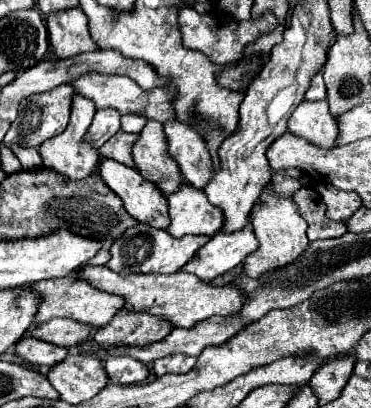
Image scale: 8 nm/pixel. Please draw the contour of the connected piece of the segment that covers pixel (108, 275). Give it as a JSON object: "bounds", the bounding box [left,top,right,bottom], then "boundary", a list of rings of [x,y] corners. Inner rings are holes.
{"bounds":[76,266,242,328],"boundary":[[[80,266],[76,270],[76,276],[90,282],[94,288],[102,292],[124,298],[122,312],[146,312],[152,316],[160,316],[172,322],[174,328],[190,328],[196,322],[216,314],[228,316],[230,312],[238,312],[238,308],[242,306],[242,294],[234,286],[210,286],[198,280],[198,276],[186,272],[120,276],[118,272],[112,272],[108,266]]]}

